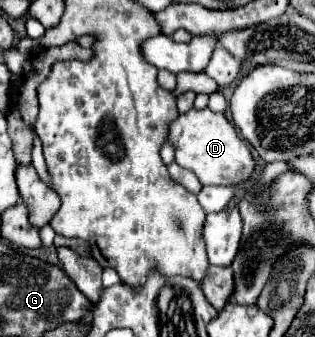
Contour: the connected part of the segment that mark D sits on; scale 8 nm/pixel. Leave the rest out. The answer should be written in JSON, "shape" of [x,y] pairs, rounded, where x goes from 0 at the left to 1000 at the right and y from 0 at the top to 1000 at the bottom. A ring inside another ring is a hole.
{"shape":[[[610,320],[546,356],[533,368],[527,421],[552,433],[559,481],[578,499],[610,504],[648,552],[749,552],[787,534],[806,504],[806,469],[787,445],[787,427],[749,398],[749,380],[717,356],[711,338],[686,338],[660,320]]]}

